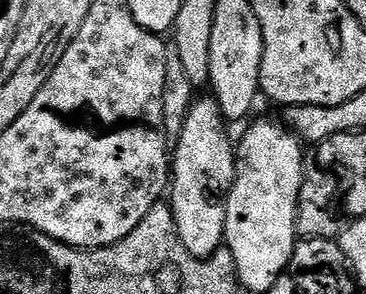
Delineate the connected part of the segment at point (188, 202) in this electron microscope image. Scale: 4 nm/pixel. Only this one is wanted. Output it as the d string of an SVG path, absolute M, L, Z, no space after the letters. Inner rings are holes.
M201 98L189 110L181 131L177 134L177 146L171 150L171 205L175 224L179 232L179 240L183 240L183 248L196 258L209 258L215 251L222 249L225 241L225 202L237 178L237 155L234 139L229 139L225 131L226 119L221 116L221 109L216 98Z

